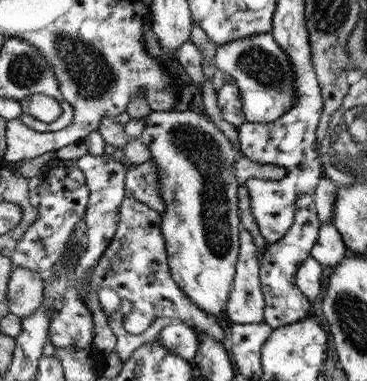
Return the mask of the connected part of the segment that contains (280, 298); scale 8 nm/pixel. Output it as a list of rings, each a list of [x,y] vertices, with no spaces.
[[[299,194],[296,199],[295,217],[290,230],[278,242],[266,245],[259,255],[260,288],[262,288],[265,299],[263,320],[272,329],[286,326],[290,322],[298,322],[309,314],[312,300],[304,297],[296,287],[295,275],[302,262],[311,256],[311,250],[318,238],[321,225],[313,195]]]

